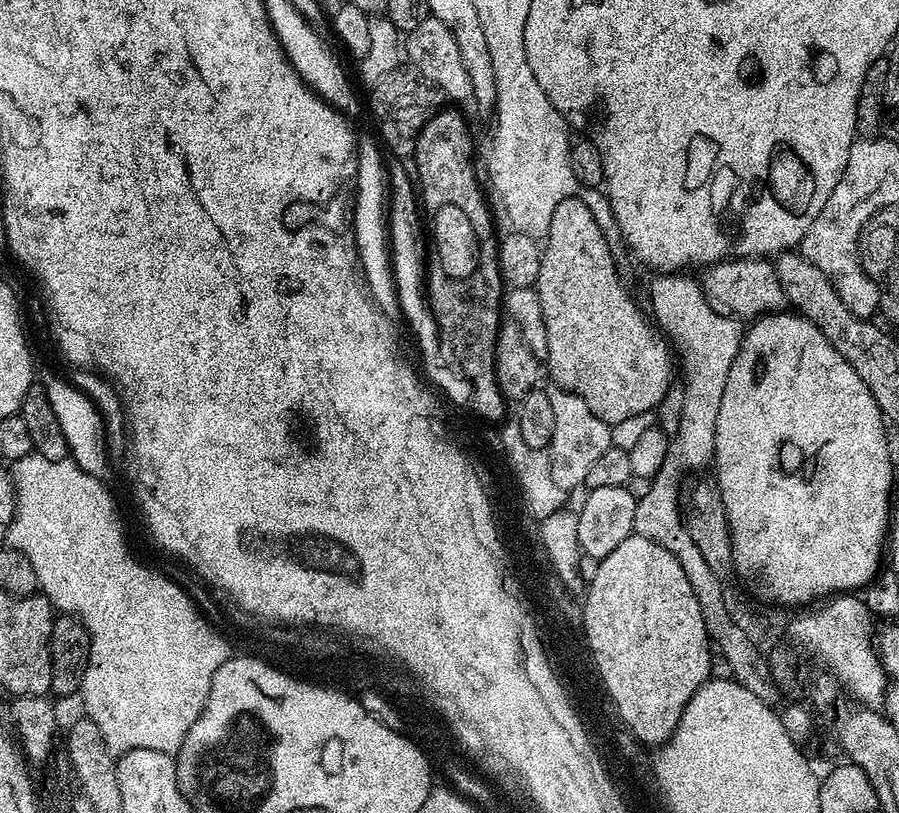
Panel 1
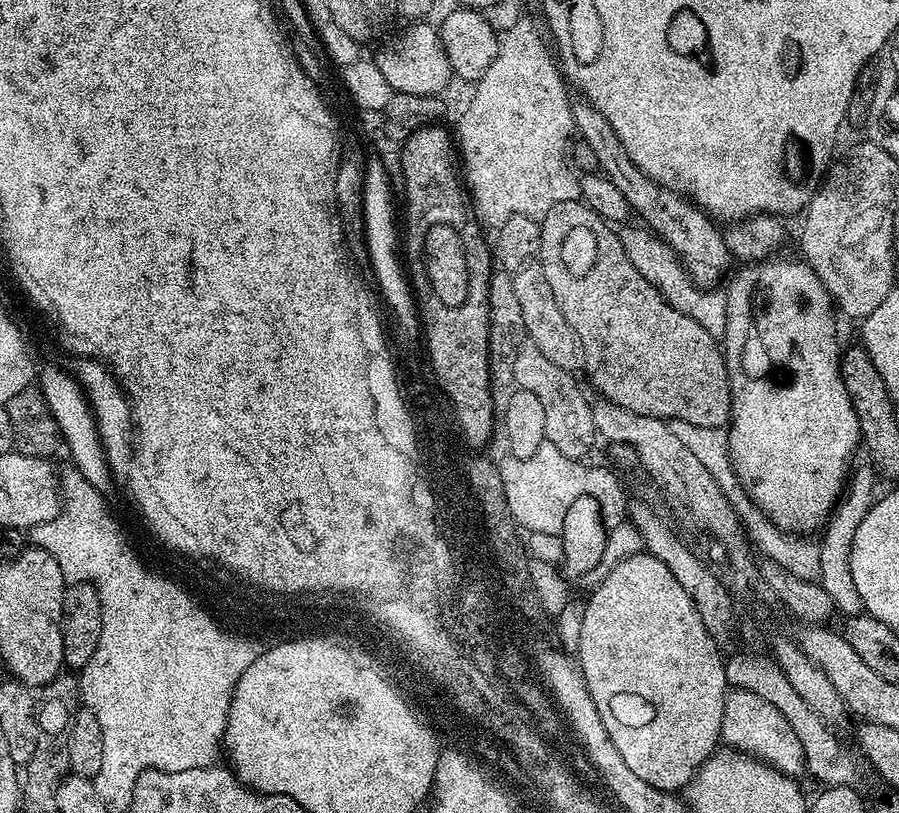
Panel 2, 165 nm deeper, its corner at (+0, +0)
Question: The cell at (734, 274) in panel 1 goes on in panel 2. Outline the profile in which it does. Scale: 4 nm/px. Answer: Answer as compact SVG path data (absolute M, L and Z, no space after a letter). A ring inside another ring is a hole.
M579 103L572 104L572 122L578 129L579 139L588 144L590 150L594 150L594 158L598 158L599 171L607 176L610 182L614 182L618 190L622 190L622 198L628 203L629 209L635 215L637 212L649 224L647 227L664 239L661 241L666 247L674 250L674 254L688 272L689 280L700 288L715 289L719 285L716 283L729 275L728 267L734 264L734 257L726 246L723 233L718 228L716 230L717 225L695 204L642 174L642 170L638 170L638 166L630 162L610 122L606 122L606 118L602 118L602 114L598 114L598 110L594 110L592 104Z

